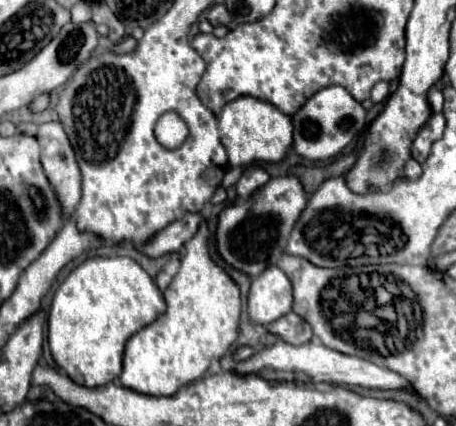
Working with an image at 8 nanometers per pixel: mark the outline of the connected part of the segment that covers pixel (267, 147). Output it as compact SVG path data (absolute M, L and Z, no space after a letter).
M241 96L233 102L229 102L225 108L223 108L223 124L221 124L221 116L217 118L219 120L219 138L221 138L221 144L225 146L227 150L227 156L229 156L229 166L245 166L245 164L253 164L253 162L273 162L273 164L279 164L285 160L291 144L293 144L293 124L291 124L291 118L283 112L279 112L273 104L269 102L263 102L259 98L251 98L251 96Z

